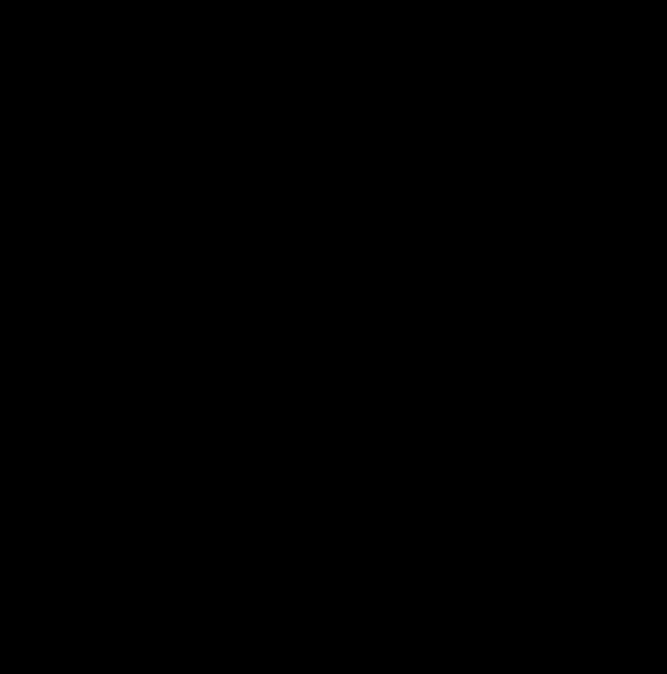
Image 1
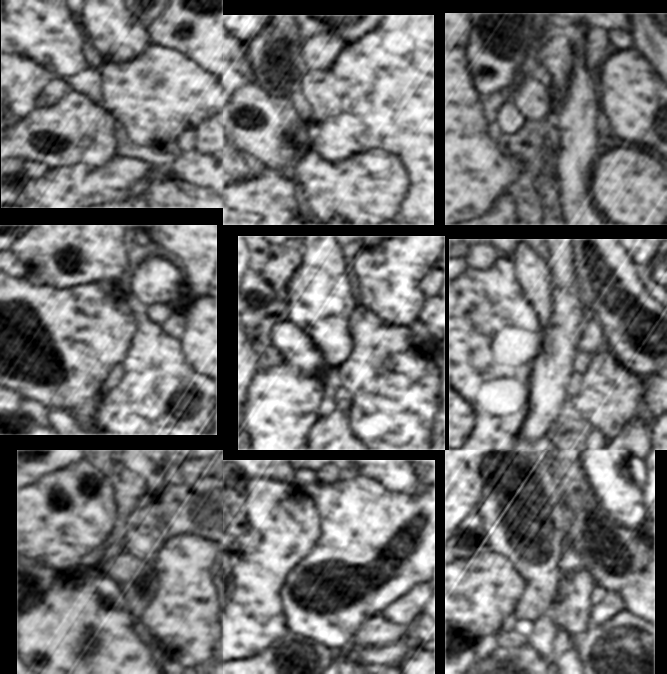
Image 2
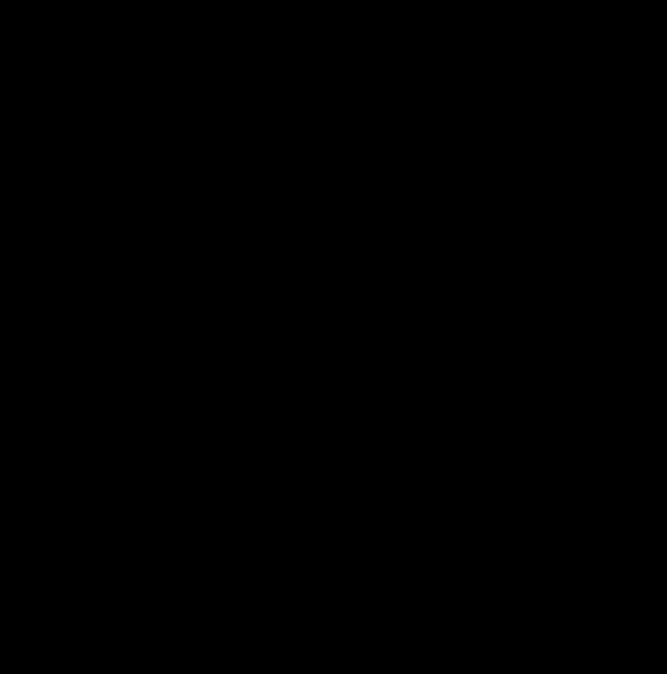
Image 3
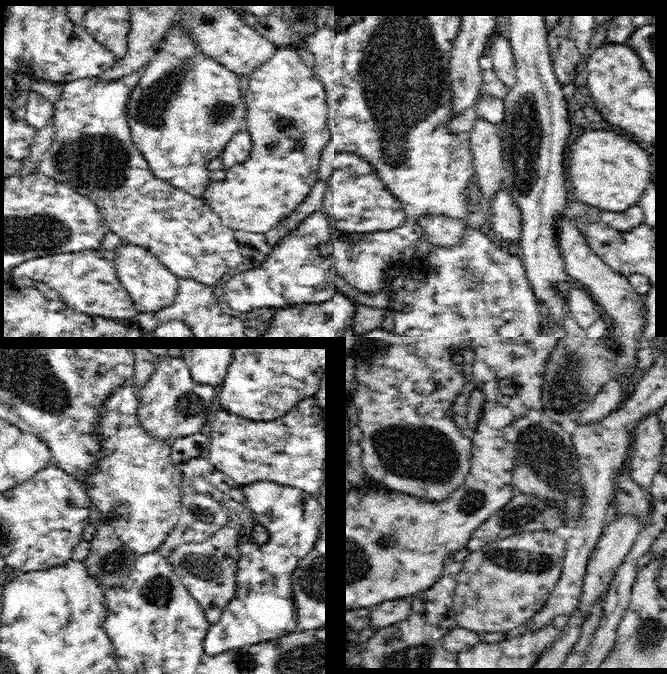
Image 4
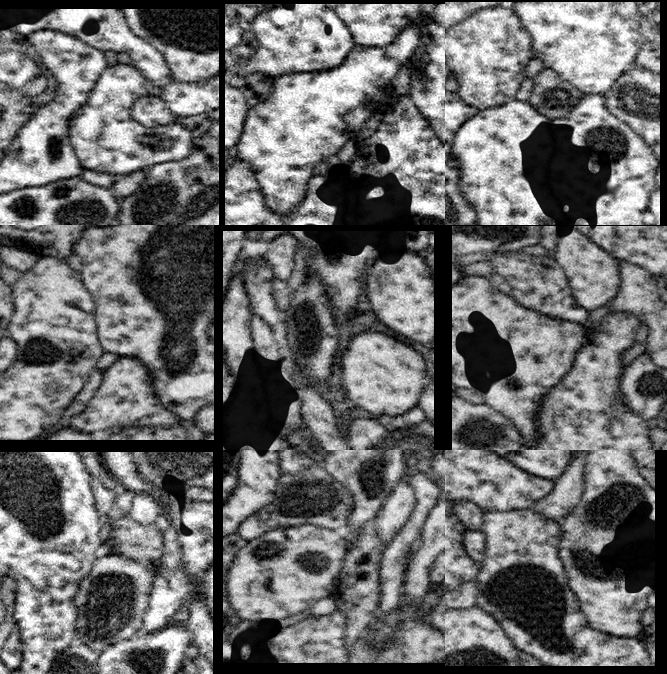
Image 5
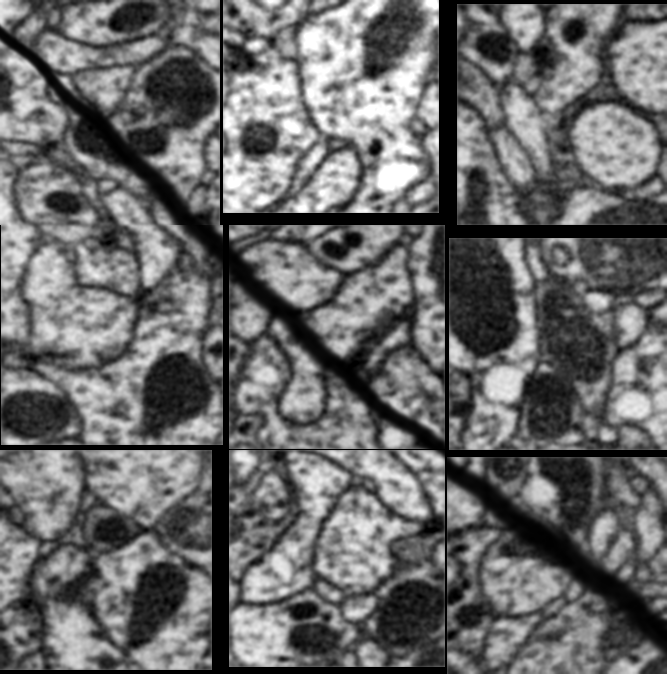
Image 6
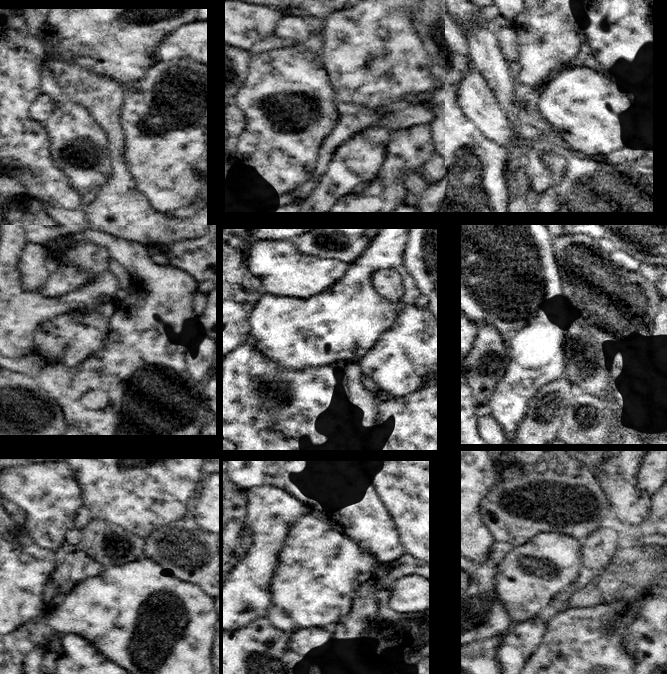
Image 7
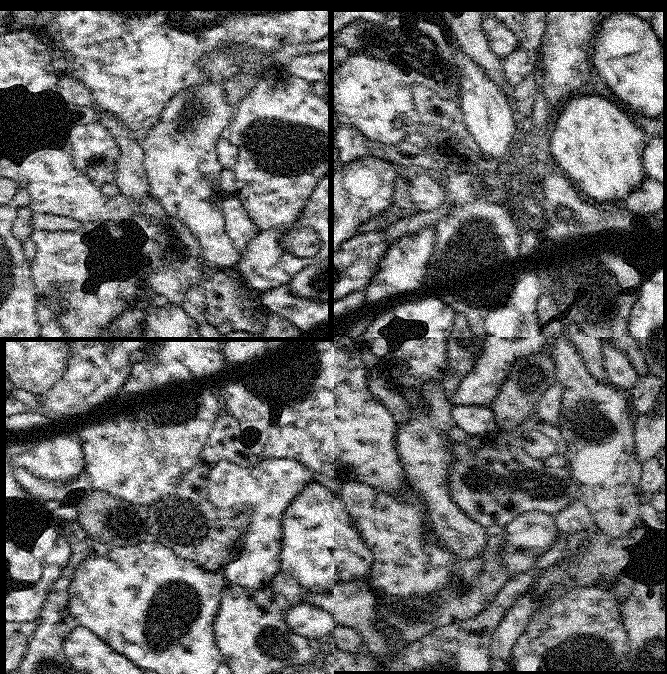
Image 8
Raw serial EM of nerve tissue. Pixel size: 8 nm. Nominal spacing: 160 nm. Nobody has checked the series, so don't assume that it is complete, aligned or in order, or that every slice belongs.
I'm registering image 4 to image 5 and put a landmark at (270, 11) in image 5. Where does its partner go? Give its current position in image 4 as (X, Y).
(271, 238)

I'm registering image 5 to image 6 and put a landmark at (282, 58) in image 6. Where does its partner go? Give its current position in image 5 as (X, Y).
(70, 269)

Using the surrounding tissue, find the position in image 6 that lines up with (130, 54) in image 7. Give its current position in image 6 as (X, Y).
(132, 58)

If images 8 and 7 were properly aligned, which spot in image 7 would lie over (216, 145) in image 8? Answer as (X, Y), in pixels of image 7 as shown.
(202, 129)

